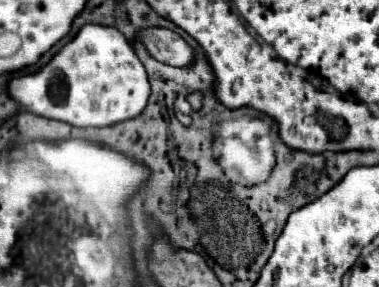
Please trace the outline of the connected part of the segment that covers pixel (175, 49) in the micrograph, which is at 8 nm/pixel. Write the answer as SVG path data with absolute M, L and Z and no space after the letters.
M150 28L146 32L140 32L140 38L148 52L170 66L192 66L194 64L194 50L192 46L176 32L166 28Z

